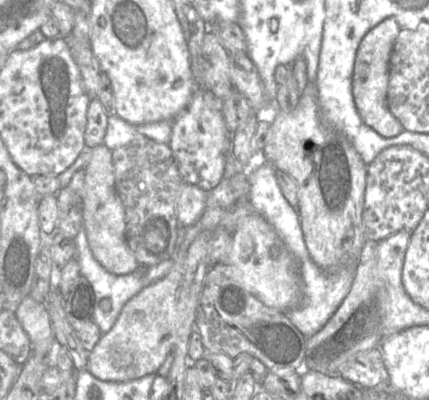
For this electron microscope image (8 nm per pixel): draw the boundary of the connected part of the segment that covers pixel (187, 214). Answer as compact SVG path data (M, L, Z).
M183 182L176 201L177 219L180 225L194 225L202 216L208 192L201 188Z

